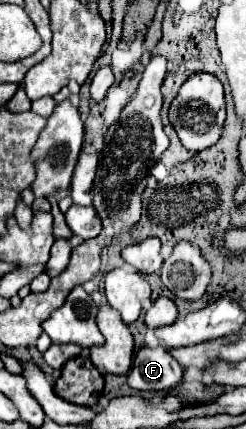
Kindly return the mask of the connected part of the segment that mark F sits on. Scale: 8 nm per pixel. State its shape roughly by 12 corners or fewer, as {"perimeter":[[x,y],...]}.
{"perimeter":[[141,348],[129,370],[129,386],[165,392],[183,368],[165,348]]}

